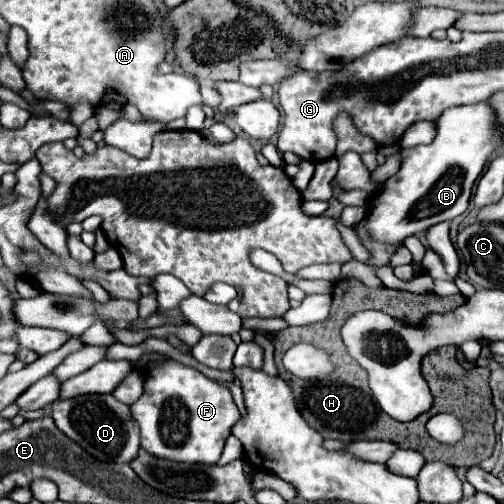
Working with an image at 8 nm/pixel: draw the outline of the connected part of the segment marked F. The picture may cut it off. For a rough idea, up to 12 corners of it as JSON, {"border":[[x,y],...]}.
{"border":[[177,361],[131,405],[149,455],[219,461],[239,409]]}

